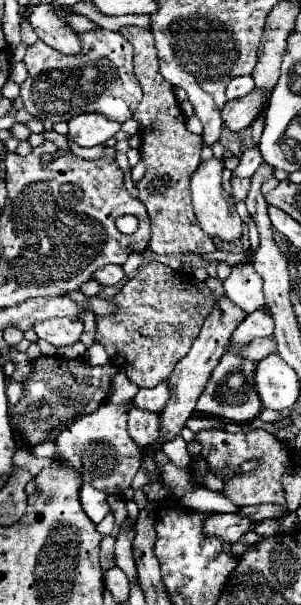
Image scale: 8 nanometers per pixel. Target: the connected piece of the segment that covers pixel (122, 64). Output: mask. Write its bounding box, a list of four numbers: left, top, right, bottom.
[21,29,143,123]

